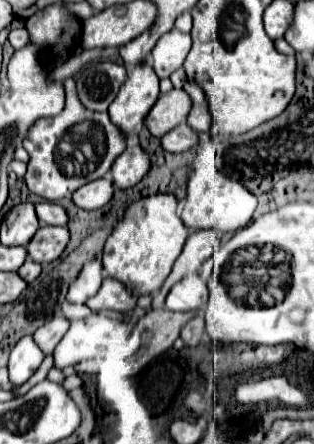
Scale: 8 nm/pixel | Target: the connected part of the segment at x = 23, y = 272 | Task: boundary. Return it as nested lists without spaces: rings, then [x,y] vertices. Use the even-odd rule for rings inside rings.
[[[25,261],[25,263],[17,269],[17,275],[19,275],[21,279],[25,279],[27,283],[31,283],[33,279],[37,279],[39,273],[41,273],[41,265],[35,263],[35,261]]]

